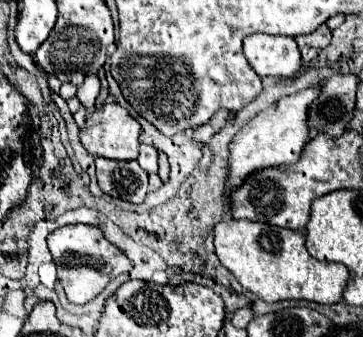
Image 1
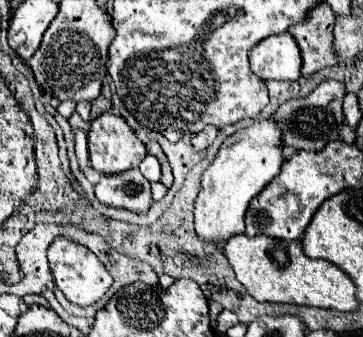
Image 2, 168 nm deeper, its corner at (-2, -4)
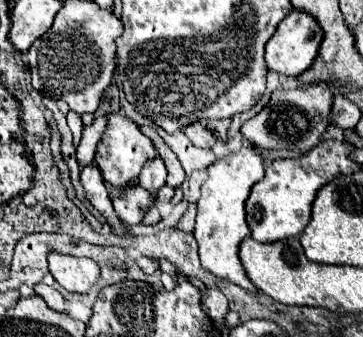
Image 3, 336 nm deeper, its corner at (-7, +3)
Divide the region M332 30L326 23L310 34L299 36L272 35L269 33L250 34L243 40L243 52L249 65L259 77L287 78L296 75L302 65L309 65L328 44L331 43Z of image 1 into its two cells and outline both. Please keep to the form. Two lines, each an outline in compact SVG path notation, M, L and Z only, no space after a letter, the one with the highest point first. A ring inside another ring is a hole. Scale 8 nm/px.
M324 23L314 29L314 32L295 36L294 39L299 47L302 65L309 65L331 43L332 30Z
M250 34L243 40L243 52L261 79L291 77L302 68L299 47L292 36Z

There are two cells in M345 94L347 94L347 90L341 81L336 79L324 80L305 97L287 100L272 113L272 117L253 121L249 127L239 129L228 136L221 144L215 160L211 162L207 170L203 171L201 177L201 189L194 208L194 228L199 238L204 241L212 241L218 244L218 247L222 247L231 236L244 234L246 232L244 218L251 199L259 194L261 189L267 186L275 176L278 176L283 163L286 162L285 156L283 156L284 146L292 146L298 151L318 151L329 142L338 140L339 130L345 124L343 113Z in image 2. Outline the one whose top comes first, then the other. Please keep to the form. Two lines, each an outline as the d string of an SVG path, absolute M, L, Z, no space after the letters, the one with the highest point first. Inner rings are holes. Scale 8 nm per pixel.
M327 79L321 82L321 84L318 84L318 86L305 97L287 100L282 106L279 106L279 108L272 113L272 119L275 119L276 124L279 125L279 129L283 131L284 146L292 146L292 148L298 151L318 151L324 148L329 142L338 140L339 130L341 130L343 124L345 124L345 115L343 113L343 99L345 94L347 94L345 84L336 79Z
M272 117L253 121L249 127L239 129L226 138L221 144L215 160L211 162L207 170L203 171L201 177L201 189L194 208L194 228L199 238L204 241L212 241L218 244L218 247L222 247L231 236L246 232L244 218L251 199L281 172L281 167L286 162L283 148L283 131L279 129L279 125Z

